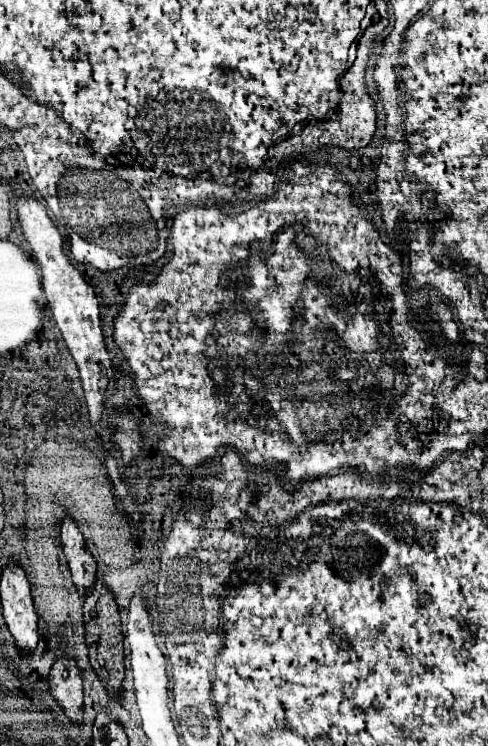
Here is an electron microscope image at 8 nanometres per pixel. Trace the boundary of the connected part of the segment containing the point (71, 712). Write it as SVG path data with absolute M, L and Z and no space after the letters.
M58 656L50 670L50 692L64 708L68 718L76 724L82 722L82 670L72 656Z

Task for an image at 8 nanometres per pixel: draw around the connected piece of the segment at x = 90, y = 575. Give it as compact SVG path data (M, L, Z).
M70 516L62 518L60 542L62 542L62 550L68 560L68 568L72 572L72 580L78 586L78 594L84 596L86 590L94 584L96 560L90 554L90 550L86 550L84 536L82 536L78 524Z

